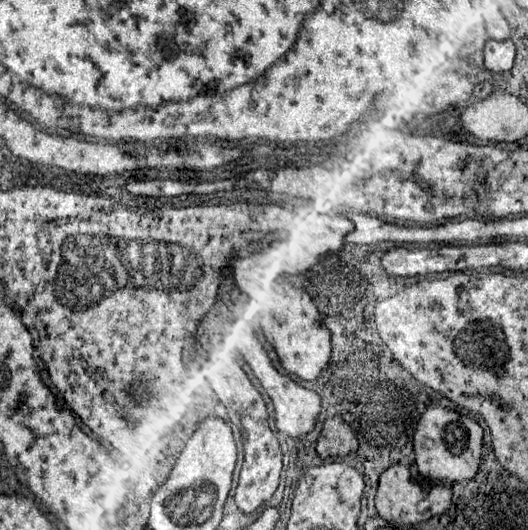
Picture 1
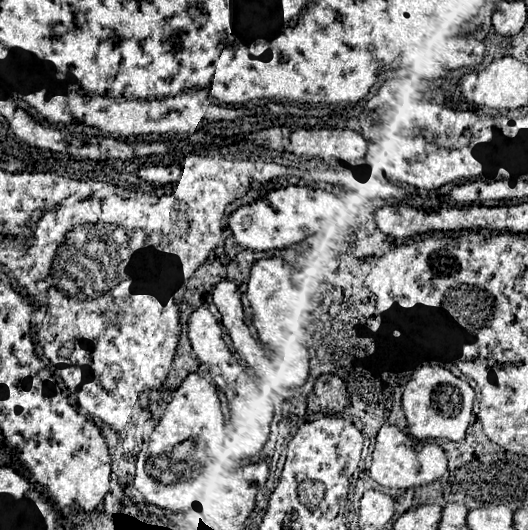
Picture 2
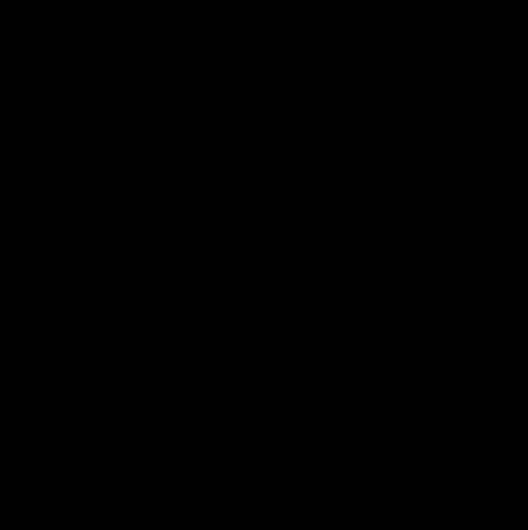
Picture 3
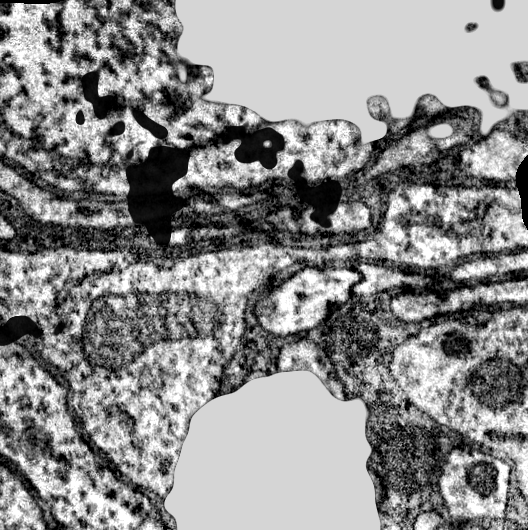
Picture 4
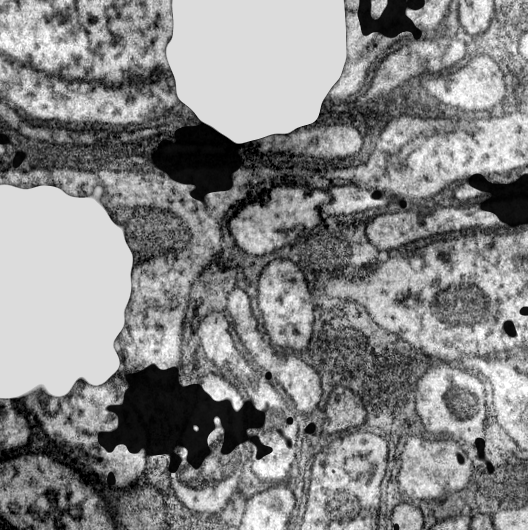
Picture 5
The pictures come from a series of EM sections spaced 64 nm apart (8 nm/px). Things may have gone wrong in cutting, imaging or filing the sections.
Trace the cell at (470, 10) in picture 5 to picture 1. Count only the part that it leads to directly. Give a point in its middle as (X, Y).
(499, 55)

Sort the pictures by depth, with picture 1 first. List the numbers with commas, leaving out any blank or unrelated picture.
1, 4, 2, 5

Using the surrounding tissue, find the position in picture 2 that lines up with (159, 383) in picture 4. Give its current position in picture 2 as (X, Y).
(123, 320)

